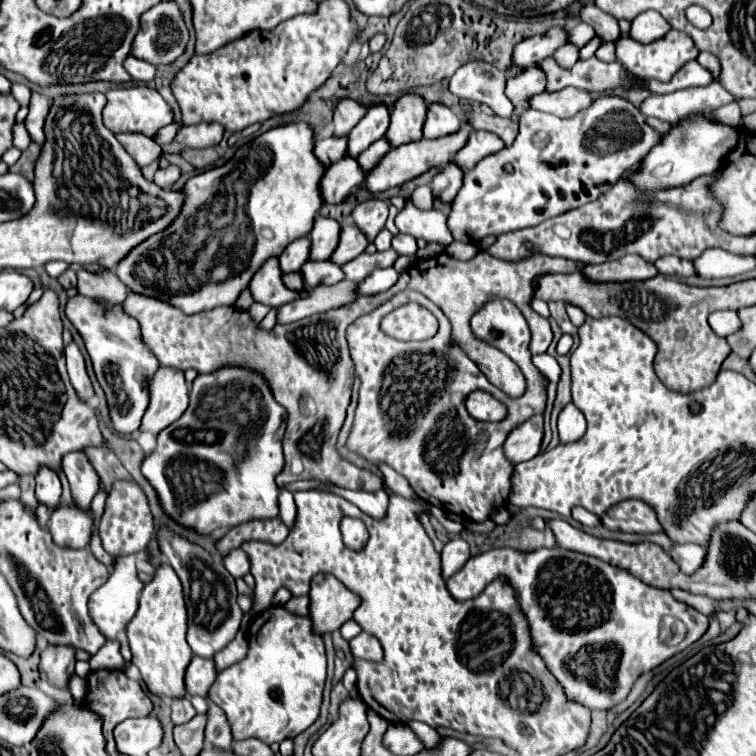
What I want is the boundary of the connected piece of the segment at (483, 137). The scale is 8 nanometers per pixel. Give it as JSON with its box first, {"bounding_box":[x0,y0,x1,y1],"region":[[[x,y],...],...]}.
{"bounding_box":[452,131,504,171],"region":[[[472,131],[472,137],[468,139],[468,143],[452,157],[452,161],[456,165],[460,165],[462,171],[472,169],[480,159],[484,159],[486,155],[492,155],[496,151],[504,149],[504,141],[488,131]]]}

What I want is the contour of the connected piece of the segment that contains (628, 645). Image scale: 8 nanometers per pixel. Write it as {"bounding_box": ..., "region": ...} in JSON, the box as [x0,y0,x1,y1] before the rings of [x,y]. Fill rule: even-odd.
{"bounding_box":[446,547,708,711],"region":[[[560,547],[538,549],[534,553],[518,553],[514,549],[494,549],[488,553],[470,557],[468,563],[454,577],[446,581],[446,589],[456,601],[474,599],[498,575],[504,575],[516,587],[520,607],[524,609],[524,615],[528,617],[528,623],[530,623],[536,651],[546,661],[548,669],[560,681],[568,697],[572,697],[574,701],[580,701],[582,705],[590,709],[608,711],[610,707],[622,703],[628,697],[634,681],[642,673],[652,671],[654,667],[664,663],[668,657],[686,649],[696,639],[700,639],[702,633],[708,629],[708,617],[676,601],[668,589],[650,587],[642,583],[638,577],[634,577],[632,573],[626,573],[626,569],[620,569],[596,557],[566,551]],[[664,615],[674,615],[682,619],[688,627],[686,639],[676,647],[668,647],[660,643],[658,639],[658,625]]]}

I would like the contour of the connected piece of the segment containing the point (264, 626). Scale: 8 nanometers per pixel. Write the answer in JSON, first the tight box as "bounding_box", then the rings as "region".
{"bounding_box":[208,607,326,745],"region":[[[270,607],[256,615],[256,619],[250,625],[250,651],[248,655],[218,673],[208,699],[214,701],[218,707],[224,709],[228,723],[232,727],[234,741],[258,737],[266,745],[280,743],[284,739],[292,739],[304,729],[308,729],[320,713],[322,703],[322,689],[326,681],[326,653],[322,637],[312,633],[310,619],[298,617],[284,607]]]}

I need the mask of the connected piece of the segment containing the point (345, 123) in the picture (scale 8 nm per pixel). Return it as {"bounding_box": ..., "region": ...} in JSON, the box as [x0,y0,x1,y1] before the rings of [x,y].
{"bounding_box":[334,99,366,137],"region":[[[342,99],[336,109],[334,109],[334,135],[336,137],[346,137],[354,127],[356,123],[364,117],[366,113],[366,107],[360,105],[358,101],[352,101],[352,99]]]}

